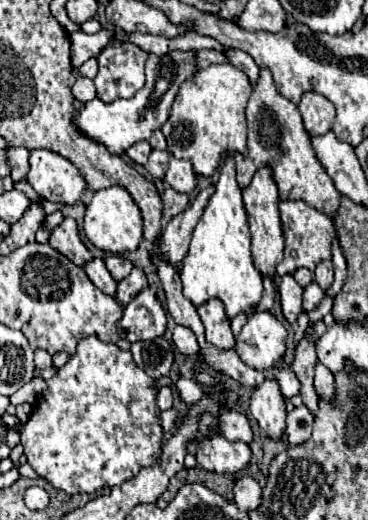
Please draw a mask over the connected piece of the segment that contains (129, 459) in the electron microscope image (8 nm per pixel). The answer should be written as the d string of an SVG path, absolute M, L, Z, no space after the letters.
M90 335L46 383L48 389L20 431L20 443L32 469L54 489L68 495L96 493L160 463L164 443L156 405L160 387L134 363L130 351Z

